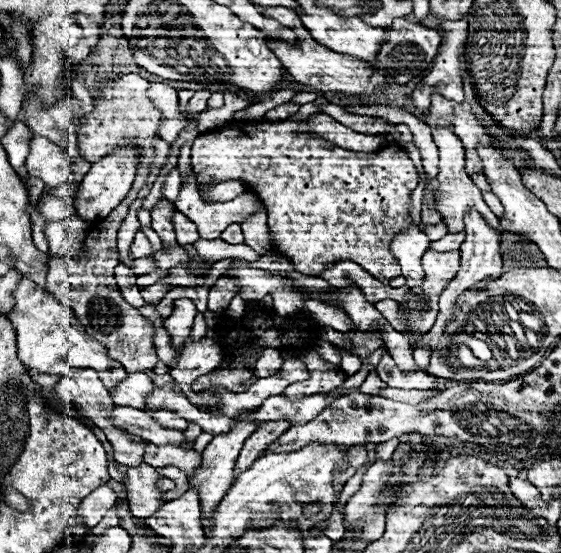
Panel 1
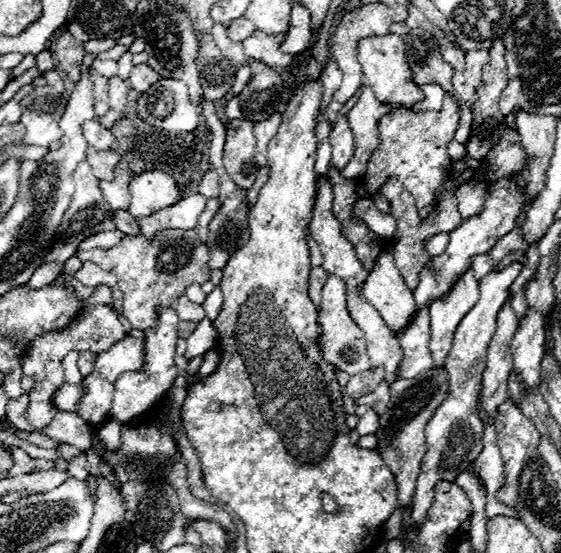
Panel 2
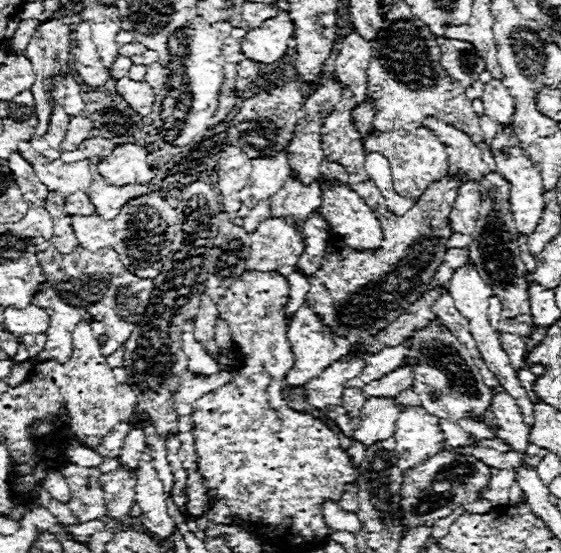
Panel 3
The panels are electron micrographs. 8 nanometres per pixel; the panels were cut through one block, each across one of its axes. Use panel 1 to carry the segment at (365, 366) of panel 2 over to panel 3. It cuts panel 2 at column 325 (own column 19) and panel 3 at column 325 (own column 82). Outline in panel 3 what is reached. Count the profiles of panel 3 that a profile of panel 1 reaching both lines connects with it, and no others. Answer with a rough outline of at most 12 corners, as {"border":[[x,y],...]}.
{"border":[[306,304],[286,336],[294,366],[286,386],[304,386],[352,346],[332,336]]}

